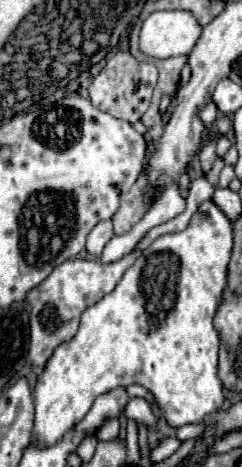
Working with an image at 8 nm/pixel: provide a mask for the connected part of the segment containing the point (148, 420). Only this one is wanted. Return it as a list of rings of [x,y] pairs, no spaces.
[[[132,398],[124,410],[124,416],[126,416],[126,420],[134,420],[138,426],[150,426],[150,428],[156,426],[156,422],[154,422],[156,416],[154,416],[150,404],[144,402],[142,398]]]

